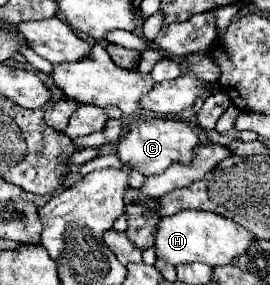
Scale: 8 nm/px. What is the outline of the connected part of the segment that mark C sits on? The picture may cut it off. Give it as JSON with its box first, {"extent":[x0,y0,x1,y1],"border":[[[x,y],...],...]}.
{"extent":[119,117,199,177],"border":[[[139,117],[135,123],[129,125],[129,133],[119,141],[119,159],[121,163],[131,165],[135,171],[143,173],[145,177],[163,173],[171,163],[189,165],[195,157],[195,147],[199,145],[199,135],[183,121],[173,119],[143,119]]]}

